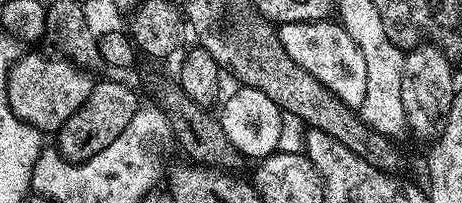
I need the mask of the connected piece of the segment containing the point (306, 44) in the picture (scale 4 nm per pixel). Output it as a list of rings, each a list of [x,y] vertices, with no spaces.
[[[284,23],[277,28],[277,33],[280,45],[284,45],[288,57],[292,57],[300,69],[308,69],[308,73],[312,73],[312,77],[316,77],[316,81],[328,88],[345,107],[361,108],[364,89],[368,87],[368,69],[364,66],[364,53],[360,53],[356,41],[348,37],[341,23]]]

